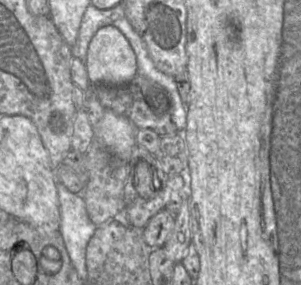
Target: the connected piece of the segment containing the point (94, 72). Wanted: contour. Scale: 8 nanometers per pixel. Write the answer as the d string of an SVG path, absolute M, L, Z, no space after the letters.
M114 26L101 27L91 40L84 60L92 85L120 86L137 75L136 54Z

